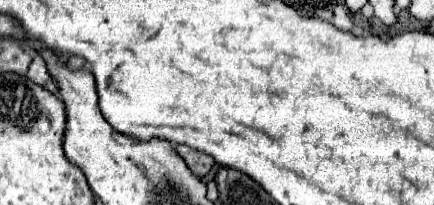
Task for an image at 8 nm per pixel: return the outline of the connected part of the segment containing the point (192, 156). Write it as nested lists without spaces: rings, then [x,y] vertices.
[[[182,144],[176,146],[176,152],[184,158],[184,162],[188,164],[188,168],[190,168],[196,176],[208,174],[210,168],[212,168],[212,164],[214,164],[214,158],[212,158],[212,156],[208,156],[208,154],[204,154],[204,152],[196,152],[196,150],[192,150],[192,148],[188,148],[188,146],[182,146]]]

